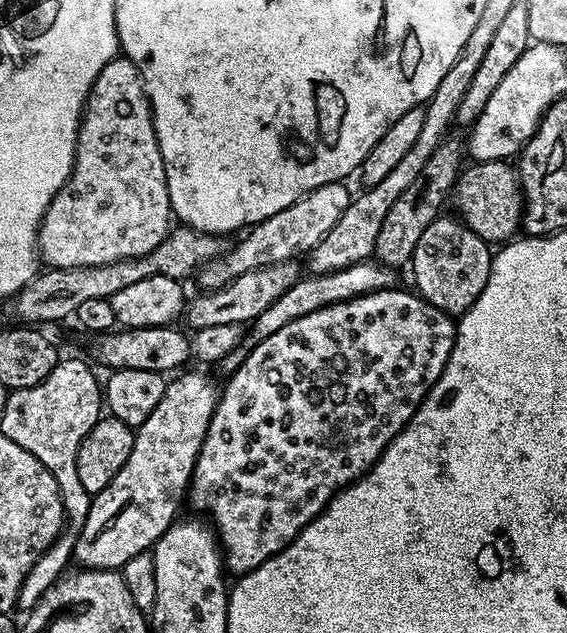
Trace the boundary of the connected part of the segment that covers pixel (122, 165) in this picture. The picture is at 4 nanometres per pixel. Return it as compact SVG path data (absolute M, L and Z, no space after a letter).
M119 55L106 64L104 71L100 71L82 108L74 172L50 201L38 228L38 251L41 260L51 269L96 267L148 255L148 251L160 247L171 228L172 210L164 175L164 159L160 155L154 130L154 113L140 79L140 71L136 71L128 58Z

